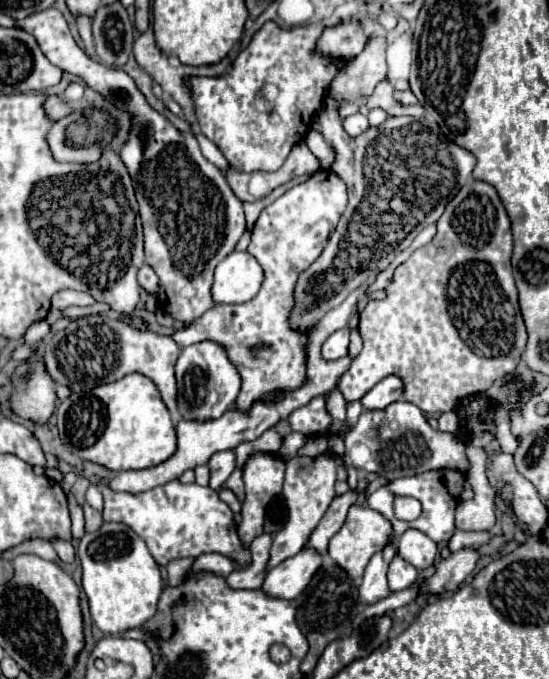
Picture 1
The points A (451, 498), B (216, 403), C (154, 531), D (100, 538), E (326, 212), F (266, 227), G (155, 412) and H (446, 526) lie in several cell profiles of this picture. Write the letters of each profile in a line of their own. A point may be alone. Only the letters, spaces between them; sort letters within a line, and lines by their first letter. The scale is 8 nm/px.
A H
B
C
D
E F
G

